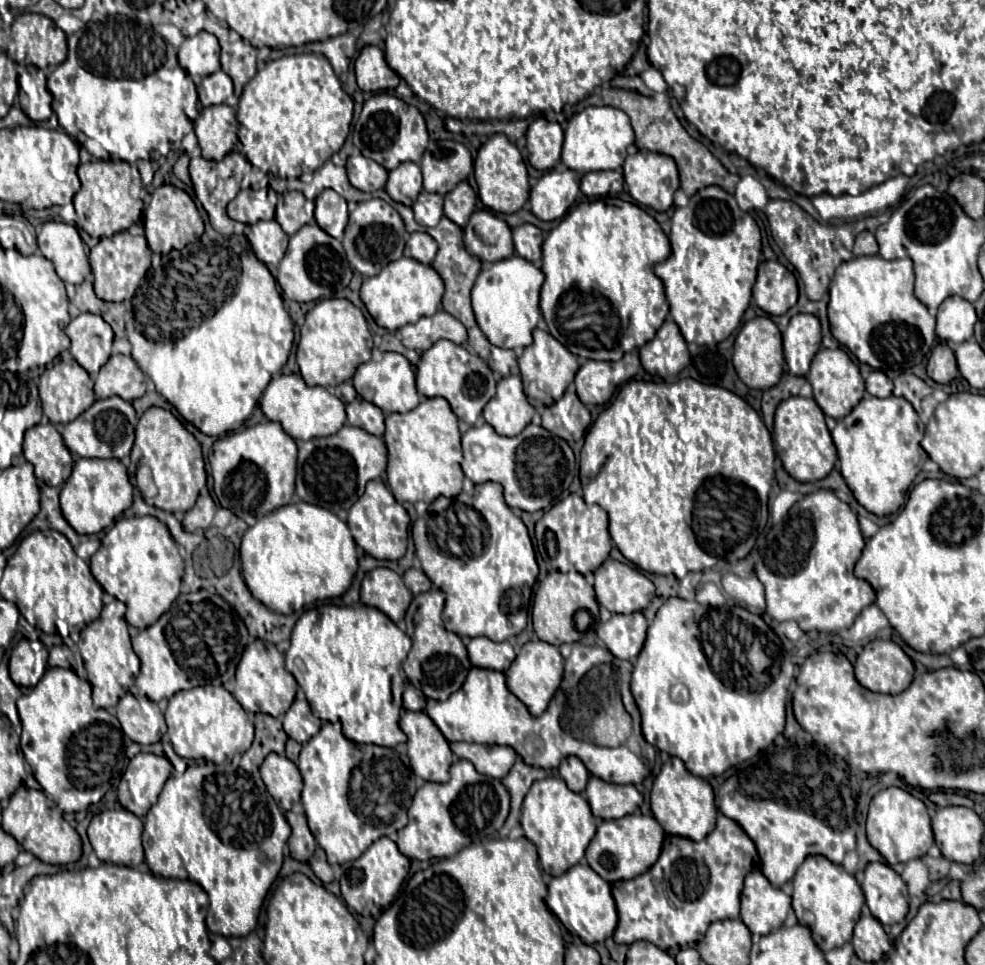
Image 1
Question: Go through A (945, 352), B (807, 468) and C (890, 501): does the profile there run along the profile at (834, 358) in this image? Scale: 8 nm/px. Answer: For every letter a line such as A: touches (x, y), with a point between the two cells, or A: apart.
A: apart
B: touches (818, 406)
C: touches (853, 407)

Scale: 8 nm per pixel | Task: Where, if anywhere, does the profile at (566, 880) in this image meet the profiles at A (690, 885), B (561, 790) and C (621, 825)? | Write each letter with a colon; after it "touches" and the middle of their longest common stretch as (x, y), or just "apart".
A: touches (616, 909)
B: touches (568, 869)
C: touches (597, 873)

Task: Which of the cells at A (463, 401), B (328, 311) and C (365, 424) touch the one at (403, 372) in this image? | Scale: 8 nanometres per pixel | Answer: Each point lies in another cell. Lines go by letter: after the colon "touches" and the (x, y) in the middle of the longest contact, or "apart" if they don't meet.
A: touches (415, 383)
B: touches (358, 366)
C: touches (372, 403)

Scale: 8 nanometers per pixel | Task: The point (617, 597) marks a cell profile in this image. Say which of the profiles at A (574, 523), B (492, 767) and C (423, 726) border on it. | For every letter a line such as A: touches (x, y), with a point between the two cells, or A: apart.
A: touches (599, 565)
B: apart
C: apart

